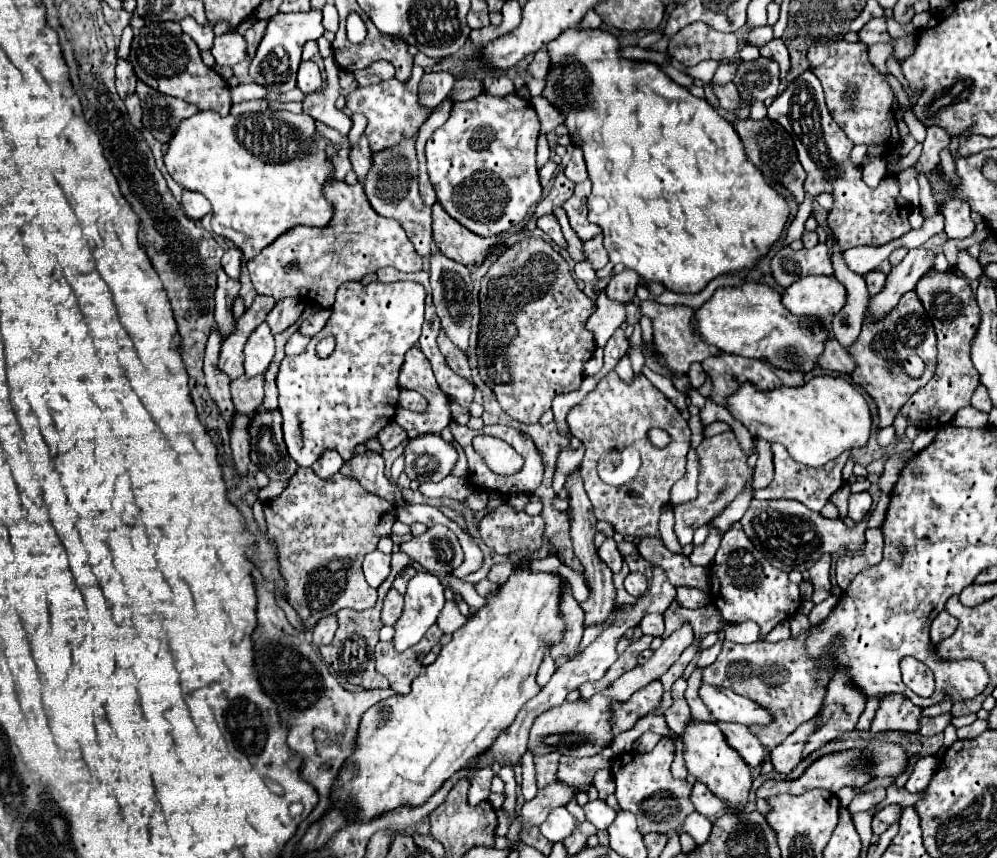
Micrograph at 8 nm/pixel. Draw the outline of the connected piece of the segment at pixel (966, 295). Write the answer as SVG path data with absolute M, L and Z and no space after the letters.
M931 269L927 275L921 277L915 289L925 309L931 313L931 321L935 325L939 363L933 379L923 389L913 393L897 413L893 423L897 437L903 437L909 425L915 425L917 429L937 429L939 425L947 425L949 421L953 421L959 409L971 405L971 397L979 387L979 375L975 373L969 355L971 355L971 341L975 339L975 333L981 325L981 309L977 305L969 281L959 275L935 273Z

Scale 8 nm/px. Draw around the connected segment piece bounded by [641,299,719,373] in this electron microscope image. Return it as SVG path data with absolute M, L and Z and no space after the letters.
M641 301L641 313L645 317L649 317L653 321L653 337L655 337L655 347L659 349L659 353L663 355L663 363L677 371L677 373L687 373L689 365L695 361L703 361L709 355L719 353L717 347L707 345L705 341L699 341L699 337L693 335L691 329L691 317L693 317L693 309L687 305L661 305L657 301Z

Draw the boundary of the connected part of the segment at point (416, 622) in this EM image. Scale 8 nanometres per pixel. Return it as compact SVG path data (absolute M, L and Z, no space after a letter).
M419 571L419 575L407 583L405 607L393 625L395 651L403 653L405 649L419 643L419 639L435 623L443 605L443 585L439 577L429 575L427 571Z

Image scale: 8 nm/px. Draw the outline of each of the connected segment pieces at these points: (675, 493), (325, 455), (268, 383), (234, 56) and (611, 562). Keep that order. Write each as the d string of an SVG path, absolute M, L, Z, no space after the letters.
M691 449L687 455L685 477L671 487L671 507L677 507L679 503L683 505L697 497L697 473L699 473L699 457L697 451Z
M325 449L325 451L321 453L321 457L315 461L313 471L315 471L319 477L327 479L327 477L335 475L335 473L341 469L341 465L343 465L343 459L339 457L339 453L335 453L333 449Z
M281 361L271 363L269 373L265 375L265 401L263 401L263 405L267 405L267 409L277 409L277 383L275 383L275 377L277 377L279 365L281 365Z
M229 31L221 37L215 37L211 53L219 65L233 67L235 63L247 59L247 41L237 31Z
M605 539L597 553L599 553L599 557L605 561L605 565L607 565L613 573L619 573L619 571L621 571L621 567L623 567L623 555L619 553L617 543L615 543L613 539Z

